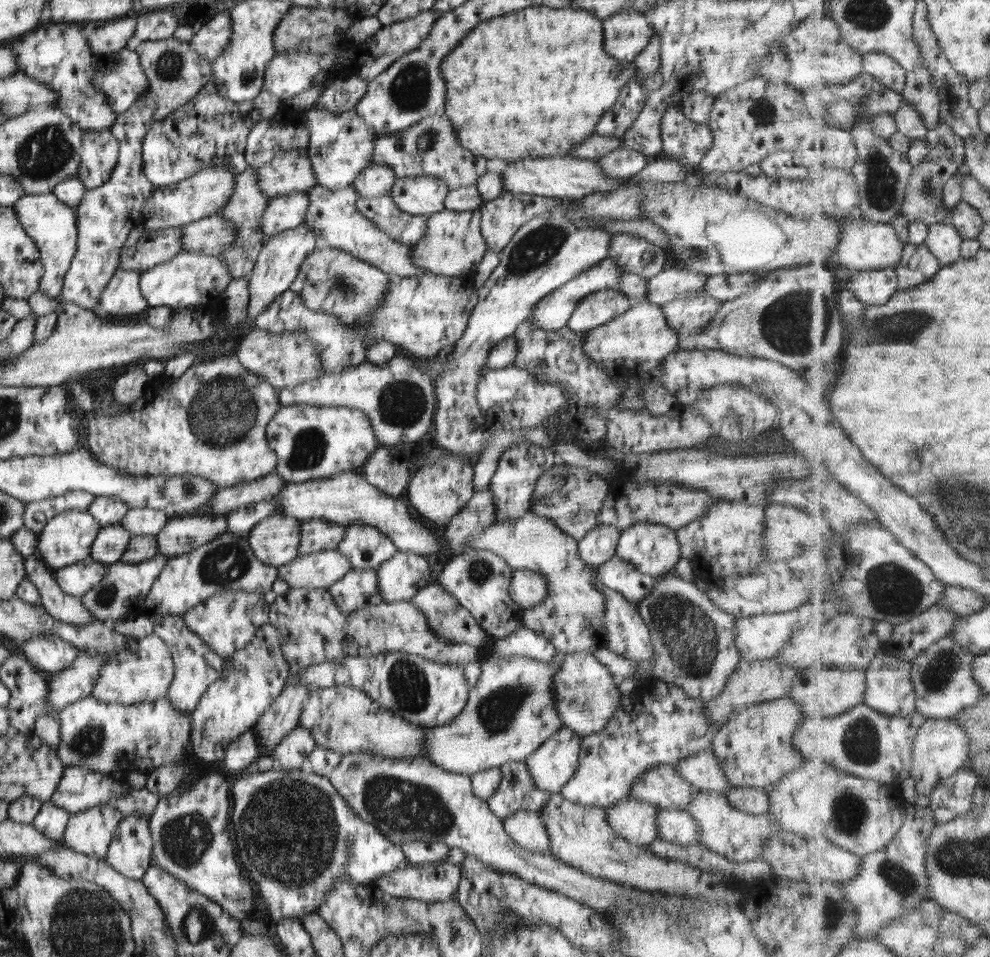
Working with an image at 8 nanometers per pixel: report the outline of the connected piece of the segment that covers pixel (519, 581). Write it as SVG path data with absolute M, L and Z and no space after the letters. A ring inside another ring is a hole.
M513 570L509 588L510 598L523 609L544 602L549 596L549 584L542 574L530 570Z

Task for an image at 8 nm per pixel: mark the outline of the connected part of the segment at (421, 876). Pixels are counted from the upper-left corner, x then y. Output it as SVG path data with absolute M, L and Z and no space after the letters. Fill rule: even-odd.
M447 860L423 866L403 866L392 872L379 876L372 882L381 891L401 899L414 899L424 902L446 902L456 898L461 879L461 868Z

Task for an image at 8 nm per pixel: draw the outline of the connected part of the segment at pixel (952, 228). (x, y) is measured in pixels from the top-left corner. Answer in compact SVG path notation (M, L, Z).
M954 222L931 225L928 246L941 258L943 264L952 265L964 259L962 244L965 236Z

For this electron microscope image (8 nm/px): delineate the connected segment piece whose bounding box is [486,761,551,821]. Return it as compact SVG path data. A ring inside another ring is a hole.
M507 761L499 769L503 777L496 792L486 802L501 821L519 810L539 812L551 797L551 792L536 786L524 761Z

